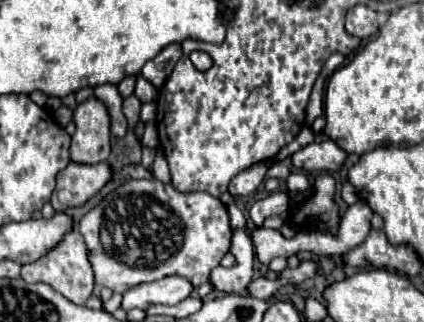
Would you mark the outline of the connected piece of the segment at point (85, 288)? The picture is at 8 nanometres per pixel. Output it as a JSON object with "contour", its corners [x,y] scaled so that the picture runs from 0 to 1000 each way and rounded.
{"contour":[[[177,711],[167,717],[120,786],[97,798],[92,811],[73,823],[50,829],[50,866],[73,873],[73,879],[111,879],[130,904],[139,904],[149,922],[158,922],[177,947],[200,947],[200,935],[219,910],[224,885],[224,854],[215,835],[215,811],[205,798],[205,755],[196,748],[196,730]]]}

